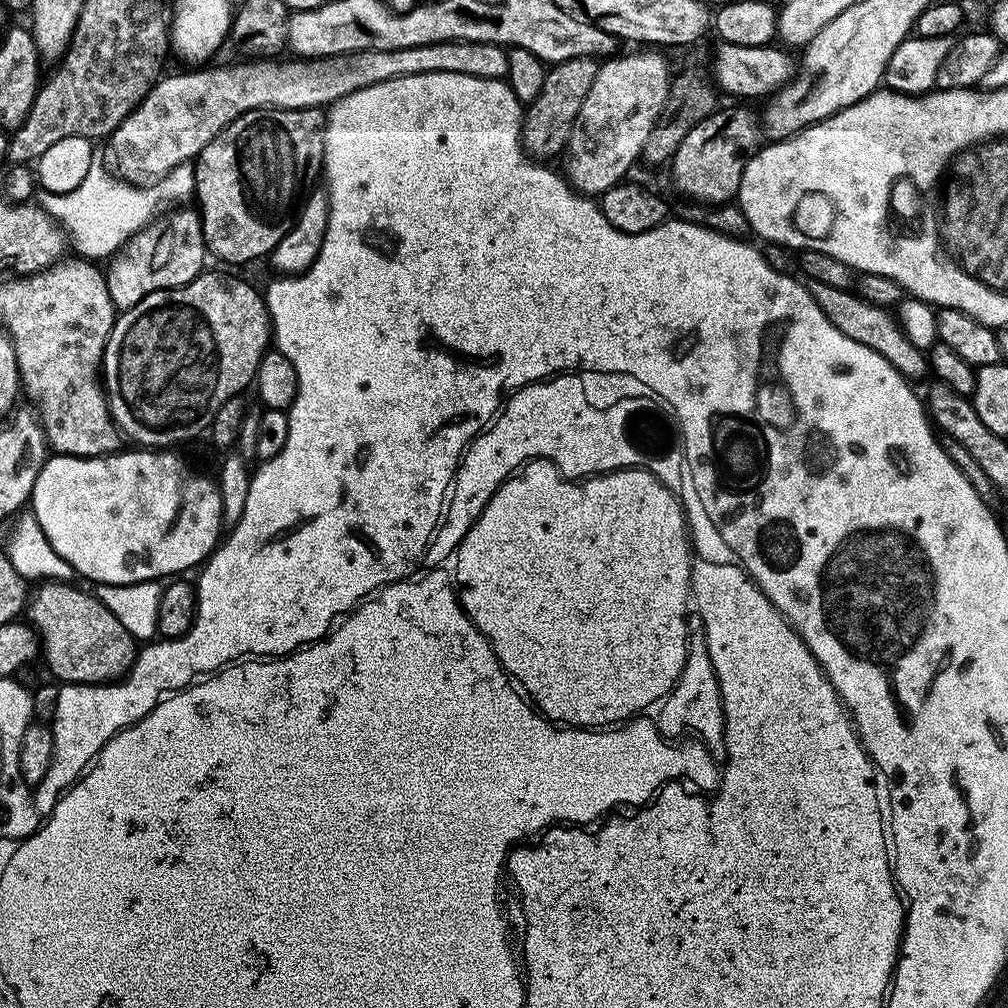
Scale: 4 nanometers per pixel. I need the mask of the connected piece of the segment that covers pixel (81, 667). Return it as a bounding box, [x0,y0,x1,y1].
[26,582,138,685]

